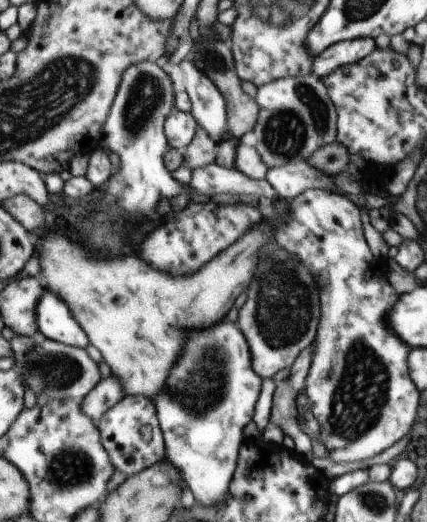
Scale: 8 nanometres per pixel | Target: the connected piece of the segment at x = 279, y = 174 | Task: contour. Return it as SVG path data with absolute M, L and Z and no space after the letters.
M305 162L269 167L264 179L277 193L277 198L285 201L307 189L332 191L335 187L331 176L321 173L319 169Z

